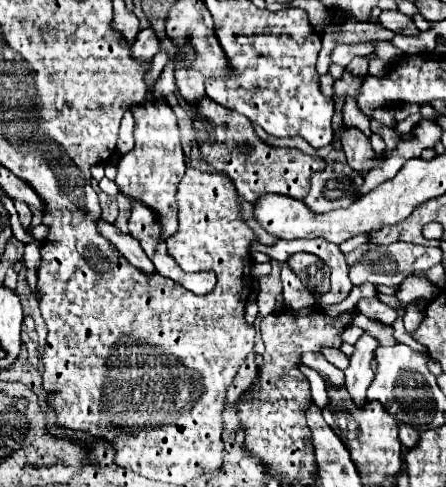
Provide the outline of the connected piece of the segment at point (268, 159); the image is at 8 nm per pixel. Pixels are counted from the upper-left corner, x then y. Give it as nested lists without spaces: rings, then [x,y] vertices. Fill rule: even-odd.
[[[208,97],[200,99],[197,107],[198,113],[204,117],[210,117],[212,125],[216,127],[216,131],[210,133],[208,137],[204,133],[198,133],[200,153],[202,153],[204,161],[210,167],[226,173],[234,181],[238,195],[242,195],[250,203],[254,203],[264,193],[280,193],[280,195],[288,195],[294,199],[304,199],[308,189],[310,189],[310,175],[314,171],[322,171],[326,167],[326,161],[320,157],[304,155],[298,149],[266,145],[256,135],[252,123],[244,115],[230,111]],[[242,143],[250,143],[250,147],[254,147],[254,155],[238,155],[238,147],[242,147]],[[212,149],[216,153],[212,153]]]

